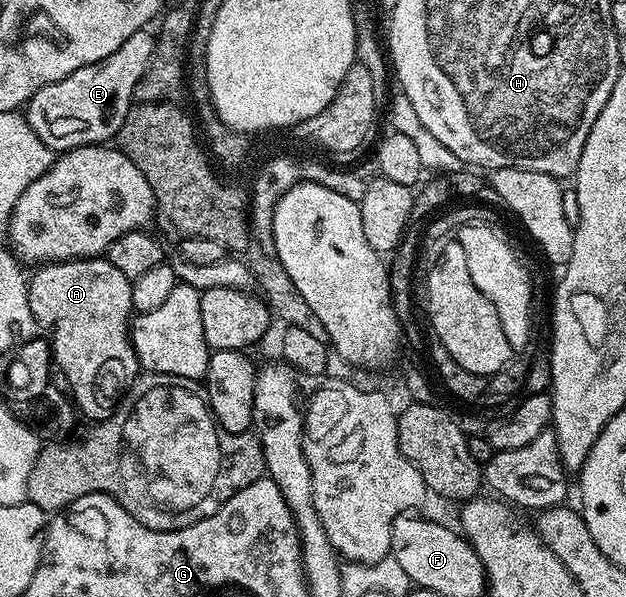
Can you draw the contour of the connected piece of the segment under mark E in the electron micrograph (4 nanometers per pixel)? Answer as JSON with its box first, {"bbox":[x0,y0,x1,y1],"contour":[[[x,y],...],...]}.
{"bbox":[23,29,154,153],"contour":[[[145,29],[131,33],[131,37],[127,37],[127,41],[101,63],[75,69],[75,73],[63,77],[63,81],[43,85],[23,111],[31,129],[35,129],[35,137],[54,153],[108,144],[123,125],[135,87],[151,61],[154,36],[149,33]]]}

